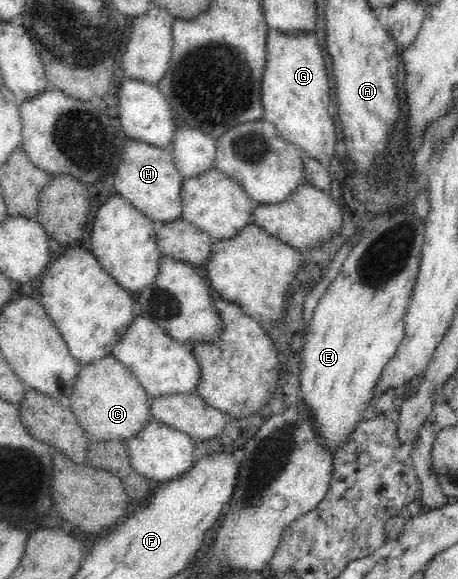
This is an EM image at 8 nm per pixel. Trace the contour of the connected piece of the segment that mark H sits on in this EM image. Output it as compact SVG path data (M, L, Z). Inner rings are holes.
M128 140L128 146L124 148L114 178L116 178L114 188L118 190L118 194L151 221L169 223L181 218L183 211L181 192L184 178L176 168L172 149L165 150L148 143Z

